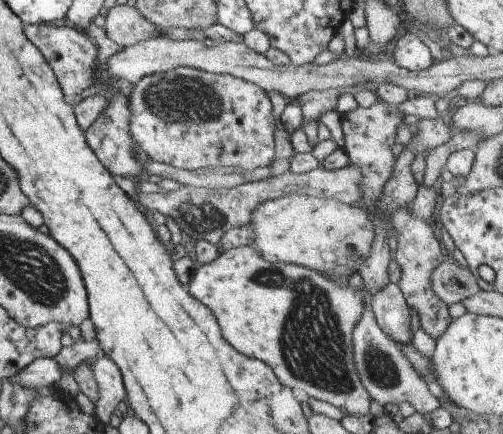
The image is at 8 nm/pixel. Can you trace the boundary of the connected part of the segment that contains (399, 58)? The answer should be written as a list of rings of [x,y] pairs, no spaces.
[[[408,31],[396,39],[390,58],[399,68],[411,72],[422,71],[434,62],[426,44]]]

